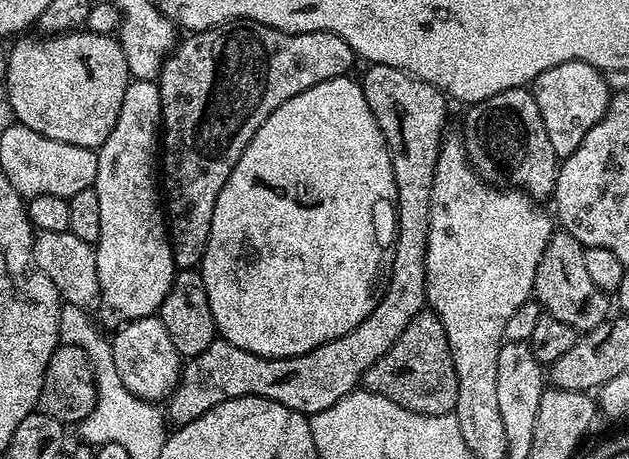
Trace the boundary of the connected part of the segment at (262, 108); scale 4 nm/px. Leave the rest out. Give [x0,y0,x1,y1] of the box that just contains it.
[156,21,356,269]

